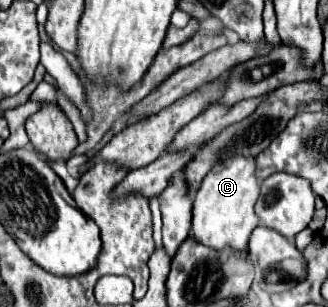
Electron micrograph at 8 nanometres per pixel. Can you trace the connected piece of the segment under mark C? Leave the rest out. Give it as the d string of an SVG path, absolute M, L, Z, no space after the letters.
M231 155L213 167L195 193L193 201L193 237L213 247L215 251L223 247L233 247L235 251L247 251L247 241L253 229L259 225L259 217L253 205L259 197L259 181L255 177L255 159L243 159L243 155Z

